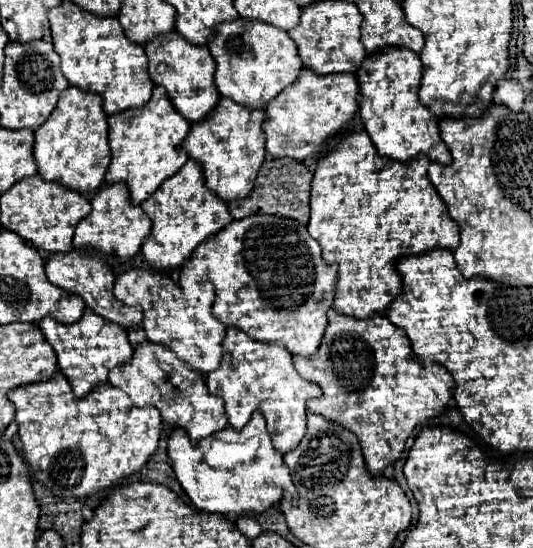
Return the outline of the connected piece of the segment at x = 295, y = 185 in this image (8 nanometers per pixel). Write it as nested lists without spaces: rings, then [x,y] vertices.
[[[265,160],[257,180],[255,180],[255,188],[253,194],[243,198],[243,200],[235,200],[229,204],[229,212],[235,220],[253,216],[253,214],[275,214],[275,216],[285,216],[285,218],[293,218],[301,224],[309,222],[309,186],[311,186],[311,172],[297,160]]]

